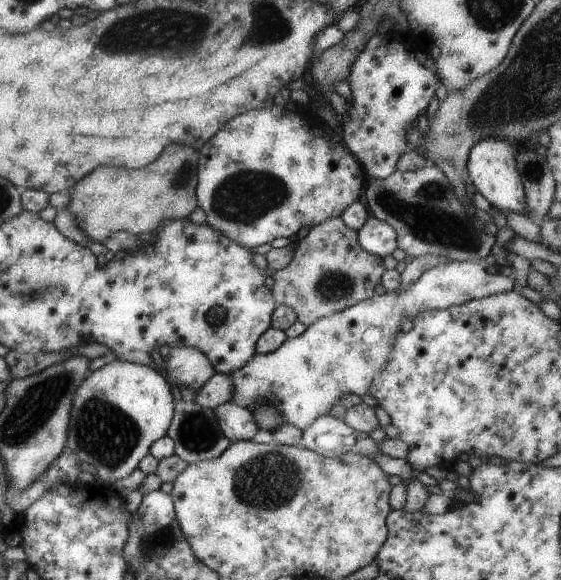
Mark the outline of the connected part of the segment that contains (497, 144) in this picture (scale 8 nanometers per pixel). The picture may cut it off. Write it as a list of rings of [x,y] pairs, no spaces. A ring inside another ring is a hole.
[[[488,137],[478,140],[470,147],[465,169],[469,176],[468,182],[475,188],[479,203],[527,216],[522,181],[515,167],[515,156],[516,150],[508,140]]]

